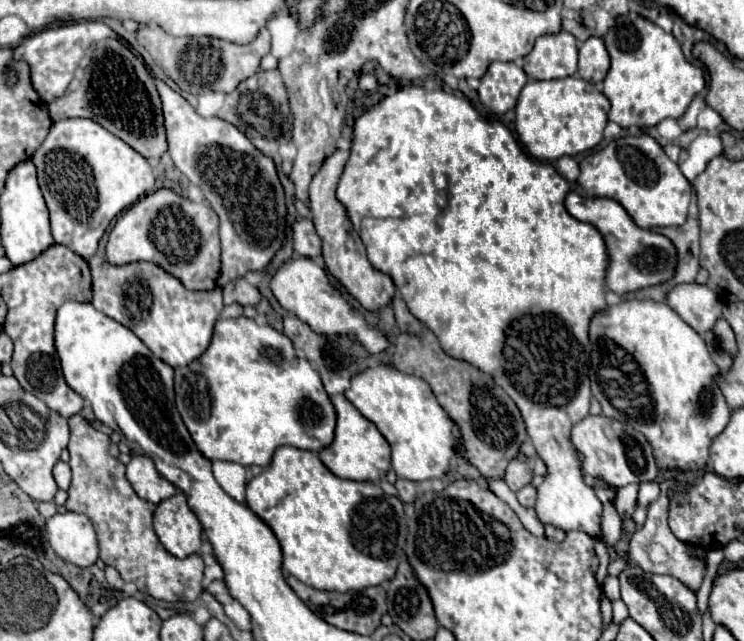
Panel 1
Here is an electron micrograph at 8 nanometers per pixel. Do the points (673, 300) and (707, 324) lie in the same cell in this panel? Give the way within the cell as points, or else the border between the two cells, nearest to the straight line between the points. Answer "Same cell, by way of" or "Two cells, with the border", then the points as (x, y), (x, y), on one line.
Same cell, by way of (696, 306)

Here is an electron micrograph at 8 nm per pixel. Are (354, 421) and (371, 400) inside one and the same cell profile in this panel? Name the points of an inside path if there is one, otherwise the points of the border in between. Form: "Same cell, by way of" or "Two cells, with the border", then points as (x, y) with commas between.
Two cells, with the border (346, 397), (368, 421), (372, 421), (376, 425), (380, 433), (390, 444), (391, 469)

